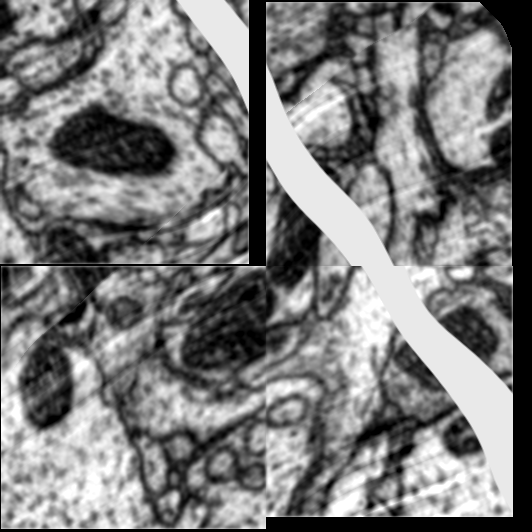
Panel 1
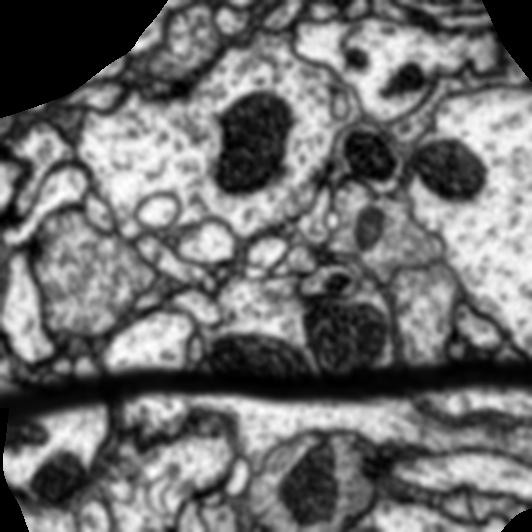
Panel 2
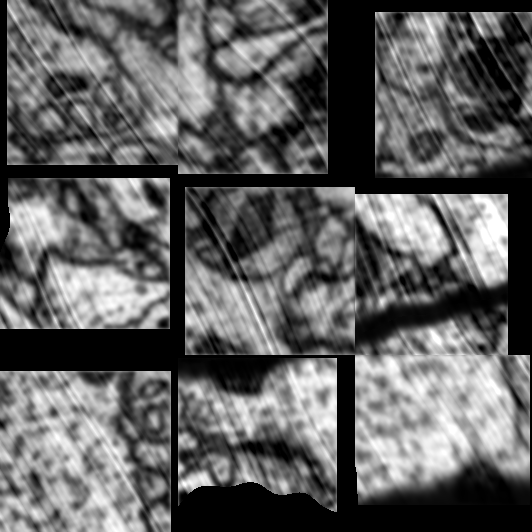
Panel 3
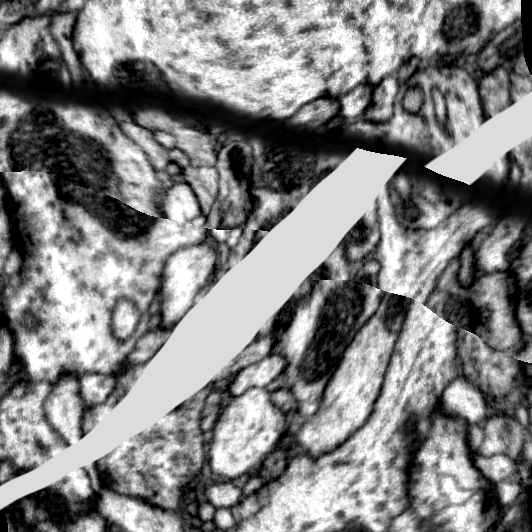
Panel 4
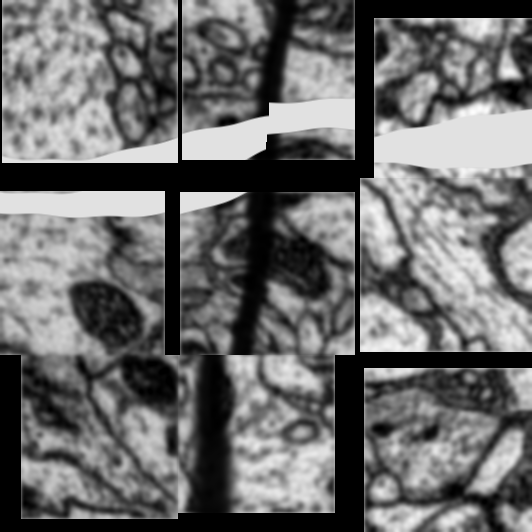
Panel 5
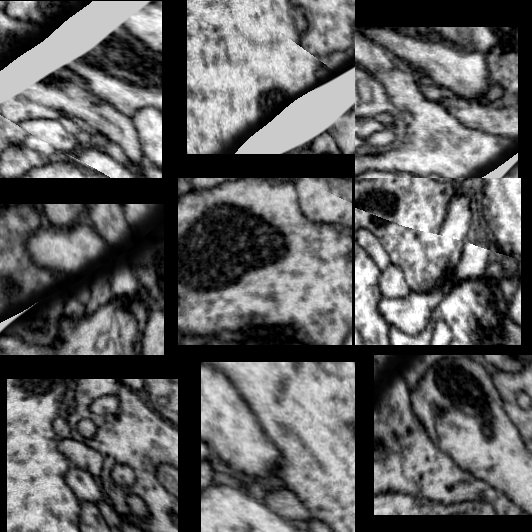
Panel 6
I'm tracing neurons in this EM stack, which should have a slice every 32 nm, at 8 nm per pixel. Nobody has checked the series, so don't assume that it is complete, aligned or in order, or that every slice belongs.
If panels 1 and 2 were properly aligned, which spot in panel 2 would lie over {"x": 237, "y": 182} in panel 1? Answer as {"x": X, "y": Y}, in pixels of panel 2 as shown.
{"x": 220, "y": 272}

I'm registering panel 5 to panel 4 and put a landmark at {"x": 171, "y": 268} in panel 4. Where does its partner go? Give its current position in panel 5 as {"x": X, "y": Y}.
{"x": 272, "y": 383}

